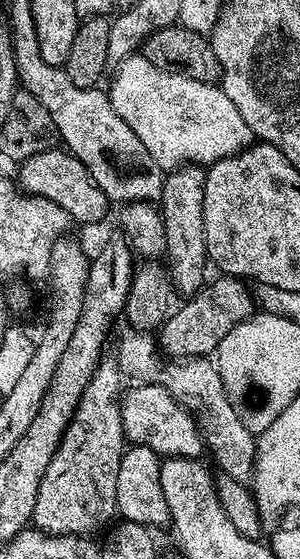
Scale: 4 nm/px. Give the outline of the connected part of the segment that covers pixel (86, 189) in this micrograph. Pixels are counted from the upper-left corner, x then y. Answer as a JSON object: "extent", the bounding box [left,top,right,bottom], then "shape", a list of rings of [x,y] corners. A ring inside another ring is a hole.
{"extent":[16,147,108,225],"shape":[[[51,147],[40,151],[40,155],[32,155],[32,159],[21,162],[17,169],[16,181],[22,192],[56,203],[56,207],[60,207],[71,222],[94,225],[105,219],[108,202],[104,191],[92,179],[84,163],[80,163],[80,159],[76,159],[73,153],[65,148]]]}

